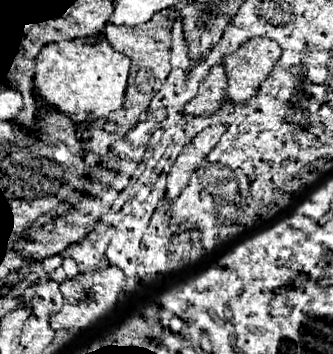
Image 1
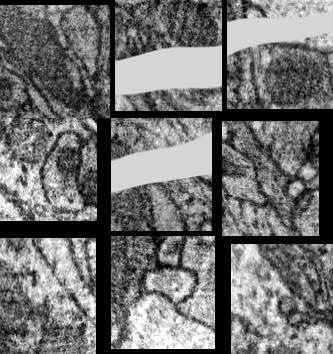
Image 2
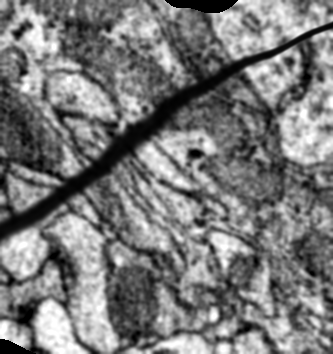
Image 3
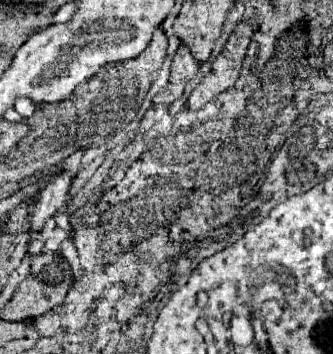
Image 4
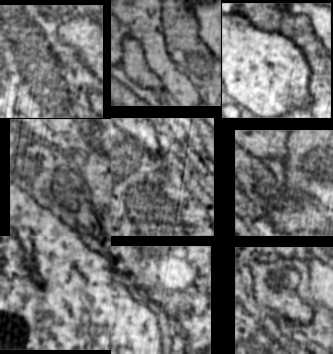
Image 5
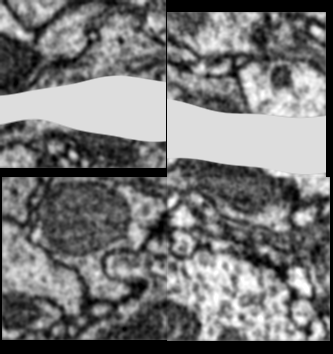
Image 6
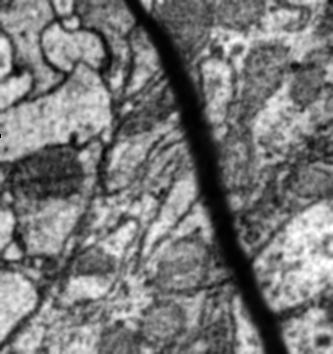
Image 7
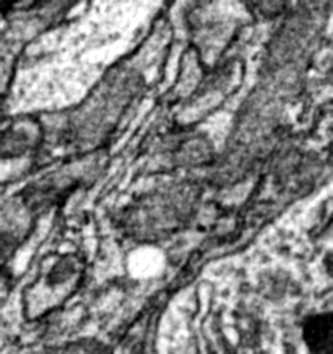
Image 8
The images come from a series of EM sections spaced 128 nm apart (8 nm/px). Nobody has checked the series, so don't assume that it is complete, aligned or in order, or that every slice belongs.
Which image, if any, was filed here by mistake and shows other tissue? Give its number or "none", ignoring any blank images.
6

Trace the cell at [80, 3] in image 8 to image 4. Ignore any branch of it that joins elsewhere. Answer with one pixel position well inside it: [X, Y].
[67, 12]

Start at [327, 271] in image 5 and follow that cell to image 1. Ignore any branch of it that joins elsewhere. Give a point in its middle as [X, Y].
[9, 339]

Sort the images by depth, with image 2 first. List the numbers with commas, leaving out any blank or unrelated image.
2, 7, 3, 1, 5, 8, 4

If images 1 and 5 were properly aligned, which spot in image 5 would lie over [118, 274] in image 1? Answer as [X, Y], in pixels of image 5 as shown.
[243, 260]

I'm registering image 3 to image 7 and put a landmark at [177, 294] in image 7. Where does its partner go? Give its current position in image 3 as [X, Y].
[282, 192]

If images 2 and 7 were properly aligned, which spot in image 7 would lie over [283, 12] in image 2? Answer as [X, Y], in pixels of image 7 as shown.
[66, 142]

